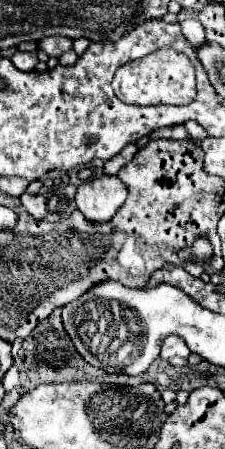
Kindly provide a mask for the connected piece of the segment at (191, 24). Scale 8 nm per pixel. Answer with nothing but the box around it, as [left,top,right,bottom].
[180,17,206,47]

